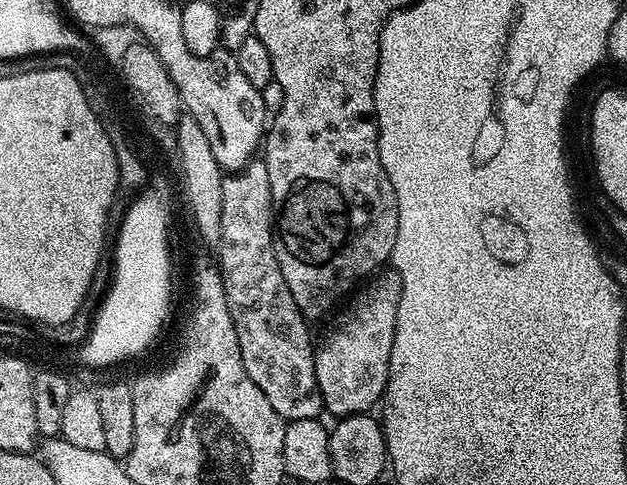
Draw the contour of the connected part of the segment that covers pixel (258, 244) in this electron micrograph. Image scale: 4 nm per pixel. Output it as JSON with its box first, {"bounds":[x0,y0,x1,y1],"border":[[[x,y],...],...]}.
{"bounds":[216,159,323,423],"border":[[[254,159],[223,179],[223,223],[216,249],[217,257],[221,260],[219,272],[223,291],[227,295],[227,311],[231,311],[231,323],[235,323],[235,335],[239,335],[239,351],[243,355],[243,367],[247,367],[247,375],[251,375],[255,387],[267,395],[271,407],[275,407],[286,423],[295,419],[320,418],[323,406],[319,383],[315,379],[315,341],[309,338],[310,322],[299,311],[291,295],[291,287],[287,287],[283,271],[279,271],[271,179],[267,179],[264,160]]]}

